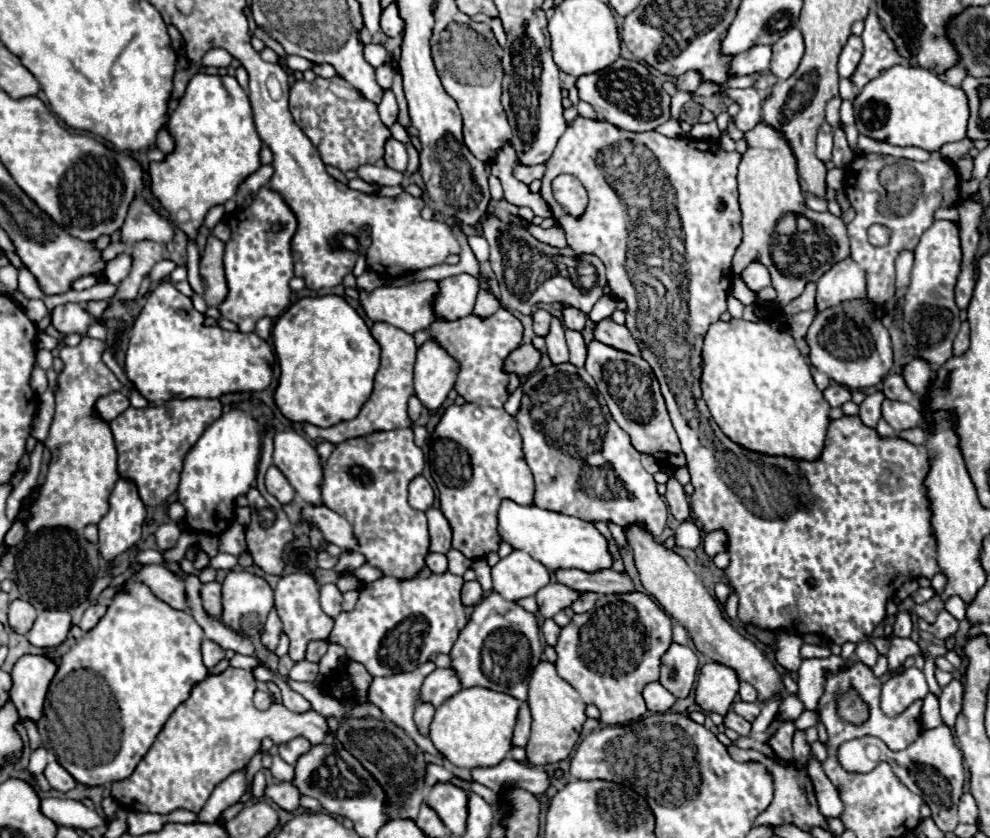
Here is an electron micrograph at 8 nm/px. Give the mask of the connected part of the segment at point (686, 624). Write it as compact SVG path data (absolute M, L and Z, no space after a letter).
M631 526L625 530L625 534L631 544L635 564L637 564L637 570L639 570L639 576L641 576L641 582L647 594L653 596L659 602L659 606L689 632L697 650L703 652L709 660L731 666L737 672L739 680L747 680L749 684L757 688L761 702L779 694L783 690L783 684L781 684L781 678L775 666L767 660L767 656L751 640L741 636L727 622L719 604L705 590L701 580L691 572L687 562L673 550L667 550L661 544L657 544L641 526Z

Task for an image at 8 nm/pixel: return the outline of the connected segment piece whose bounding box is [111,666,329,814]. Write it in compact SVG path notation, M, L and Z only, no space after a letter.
M229 666L219 676L207 676L171 714L135 772L125 780L113 782L113 798L129 812L169 814L177 808L185 808L197 814L219 782L249 764L263 738L281 744L303 736L311 746L323 744L329 732L325 716L315 710L295 714L277 703L267 712L259 712L253 706L253 694L255 678L249 670Z

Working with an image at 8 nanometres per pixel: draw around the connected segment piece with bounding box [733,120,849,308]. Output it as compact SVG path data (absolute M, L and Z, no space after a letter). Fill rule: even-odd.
M763 120L749 130L745 136L747 152L739 164L739 204L743 212L743 242L733 256L733 272L743 272L749 262L763 262L777 290L775 306L783 308L797 298L807 282L817 282L833 264L849 256L849 238L841 218L825 212L813 212L805 206L801 192L795 154L787 144L783 132L763 124ZM795 214L797 218L809 220L813 226L777 228L781 216Z

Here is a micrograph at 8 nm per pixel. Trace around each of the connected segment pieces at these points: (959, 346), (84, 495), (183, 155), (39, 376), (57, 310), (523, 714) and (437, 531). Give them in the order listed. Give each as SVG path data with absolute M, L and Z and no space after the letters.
M963 322L959 334L953 342L953 352L955 352L955 356L961 356L963 352L967 352L967 348L969 348L969 324Z
M83 338L77 346L63 346L59 352L65 368L57 378L57 406L45 440L45 446L51 450L51 462L39 500L33 504L31 516L25 524L27 532L59 526L83 532L87 524L97 524L107 514L111 490L119 480L117 450L111 428L95 412L95 404L101 396L121 390L121 382L101 360L107 348L109 346L103 340Z
M197 72L179 106L173 110L169 120L169 134L175 138L175 152L167 154L165 162L153 162L149 166L151 192L167 210L169 220L189 236L189 284L202 295L204 286L199 273L200 254L193 240L203 224L205 214L217 206L225 204L235 196L237 188L247 176L257 172L261 166L261 138L257 136L251 102L247 92L239 86L233 76L209 76Z
M35 366L33 376L31 376L31 386L33 386L33 390L35 390L37 394L43 394L43 392L47 390L47 376L45 376L45 370L43 370L43 368Z
M67 302L67 304L61 304L61 306L55 306L51 310L51 324L63 332L63 334L73 334L73 332L79 332L79 334L85 334L89 324L93 322L91 314L85 310L85 306L81 304L75 304L75 302Z
M523 704L519 710L519 720L515 726L515 736L513 736L513 746L527 746L529 740L529 726L531 726L531 714L529 714L529 706Z
M429 508L425 514L427 514L427 520L429 520L431 552L447 554L451 550L451 536L453 536L449 520L443 516L443 512L439 508Z

